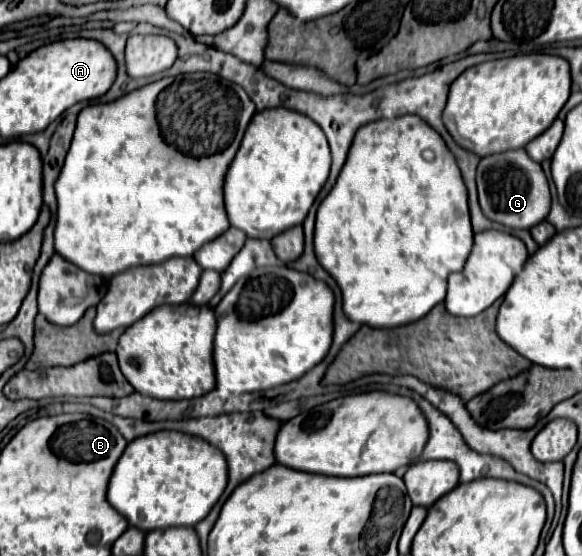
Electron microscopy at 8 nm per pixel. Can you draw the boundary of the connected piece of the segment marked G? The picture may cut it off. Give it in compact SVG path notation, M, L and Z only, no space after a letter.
M523 149L481 159L477 167L479 205L483 215L511 229L531 229L549 215L551 193L539 163L531 161Z

